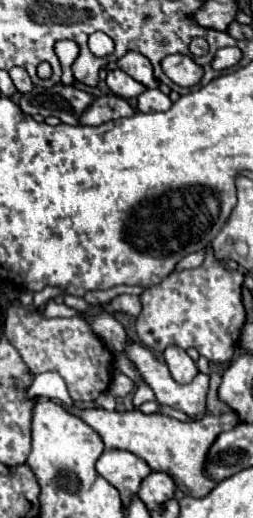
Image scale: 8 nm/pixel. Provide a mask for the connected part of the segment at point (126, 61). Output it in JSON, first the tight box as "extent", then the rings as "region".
{"extent":[119,51,159,87],"region":[[[129,51],[127,55],[123,55],[119,61],[119,69],[123,69],[127,75],[131,75],[135,81],[139,81],[145,87],[157,87],[159,81],[153,75],[153,67],[149,63],[149,59],[137,51]]]}

